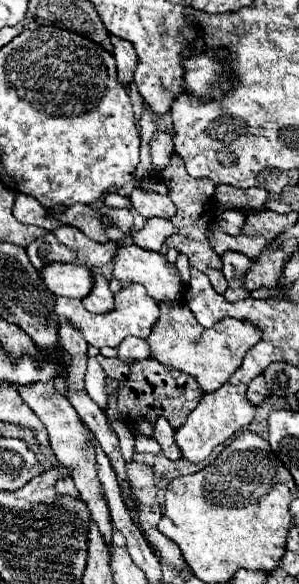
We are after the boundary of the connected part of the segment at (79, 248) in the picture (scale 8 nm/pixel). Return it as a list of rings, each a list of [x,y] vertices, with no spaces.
[[[58,227],[54,231],[54,235],[58,237],[60,243],[64,243],[68,249],[72,249],[78,259],[76,263],[80,263],[82,267],[90,267],[90,269],[96,269],[96,267],[104,267],[112,261],[112,257],[116,255],[116,245],[114,243],[96,243],[92,239],[88,239],[82,231],[76,231],[76,227]]]

